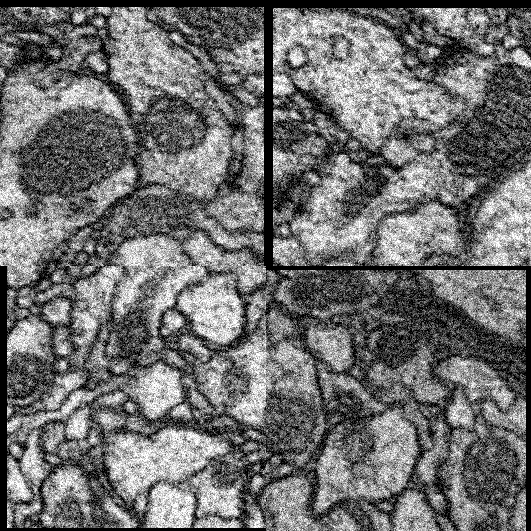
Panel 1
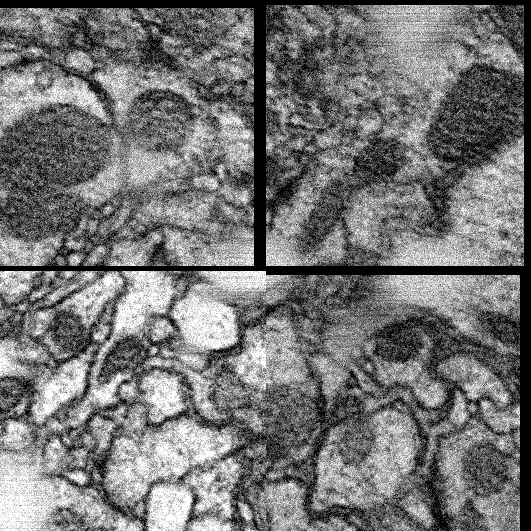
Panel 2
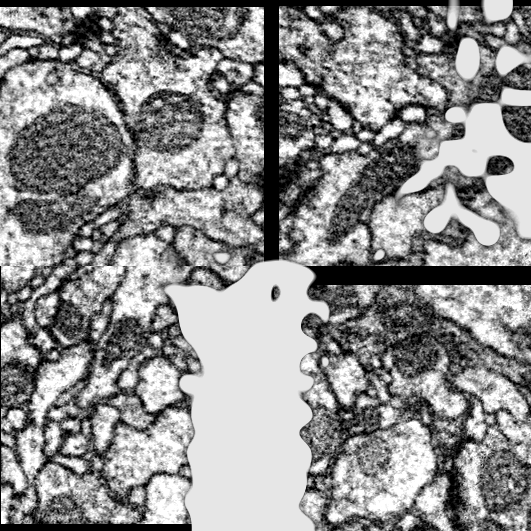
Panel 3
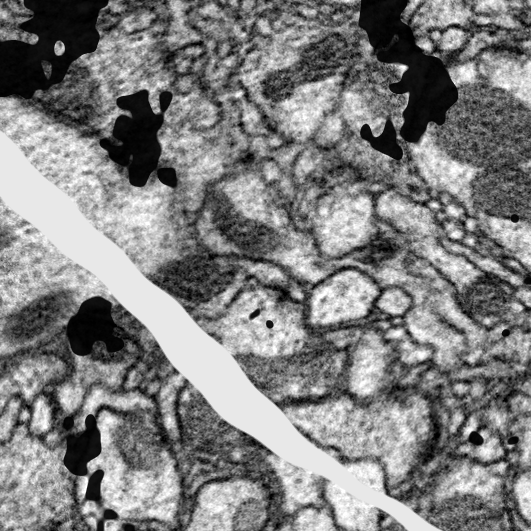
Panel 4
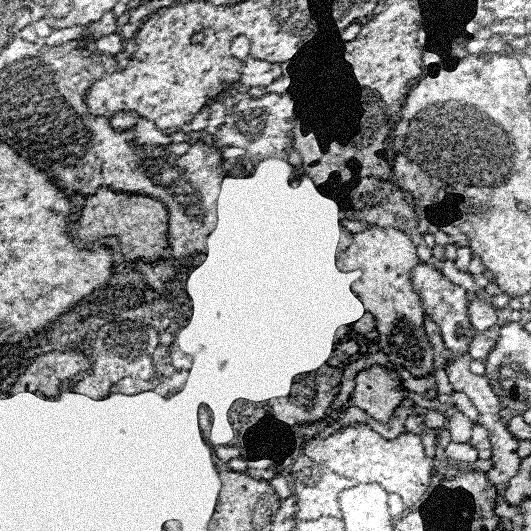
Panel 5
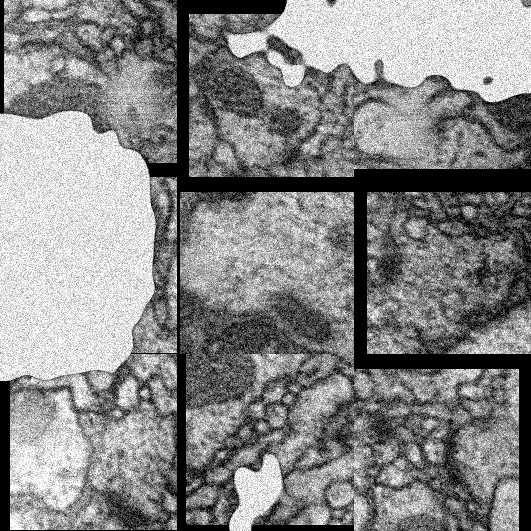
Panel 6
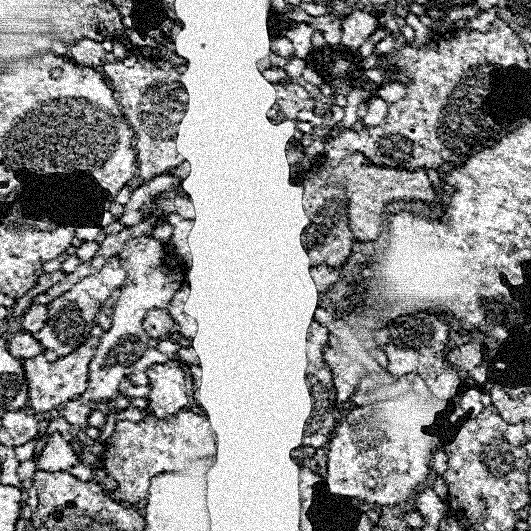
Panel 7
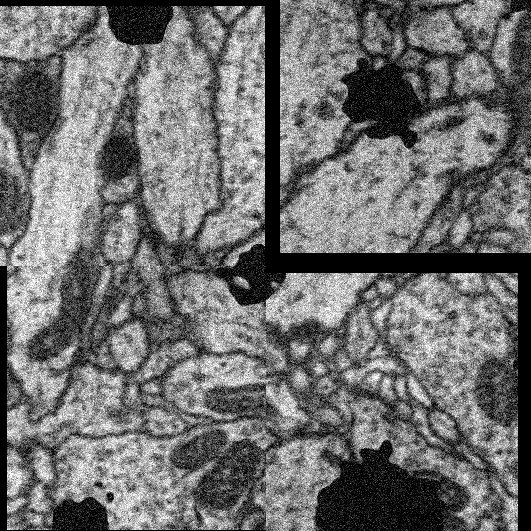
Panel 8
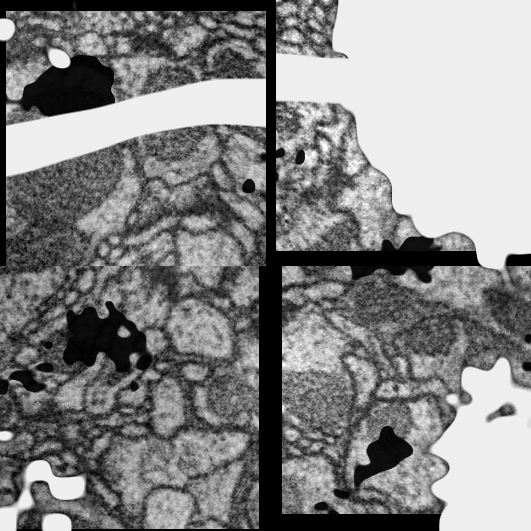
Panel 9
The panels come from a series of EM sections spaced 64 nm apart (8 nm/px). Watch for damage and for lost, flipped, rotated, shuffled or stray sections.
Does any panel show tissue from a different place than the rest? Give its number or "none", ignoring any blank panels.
8

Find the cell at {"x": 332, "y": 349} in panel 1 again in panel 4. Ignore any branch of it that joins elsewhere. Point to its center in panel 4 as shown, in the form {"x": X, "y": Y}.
{"x": 169, "y": 388}

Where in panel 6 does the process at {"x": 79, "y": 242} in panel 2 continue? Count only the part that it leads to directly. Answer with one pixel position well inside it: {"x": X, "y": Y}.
{"x": 274, "y": 393}

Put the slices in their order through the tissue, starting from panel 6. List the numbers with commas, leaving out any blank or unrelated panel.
6, 4, 9, 7, 2, 3, 5, 1

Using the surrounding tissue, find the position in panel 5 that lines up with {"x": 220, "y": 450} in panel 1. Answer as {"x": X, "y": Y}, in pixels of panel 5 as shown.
{"x": 317, "y": 454}

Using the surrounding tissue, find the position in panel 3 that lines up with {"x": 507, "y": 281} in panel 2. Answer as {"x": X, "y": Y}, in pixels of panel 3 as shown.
{"x": 526, "y": 291}

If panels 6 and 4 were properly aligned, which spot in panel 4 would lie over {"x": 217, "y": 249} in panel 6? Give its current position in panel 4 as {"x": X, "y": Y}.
{"x": 151, "y": 219}

